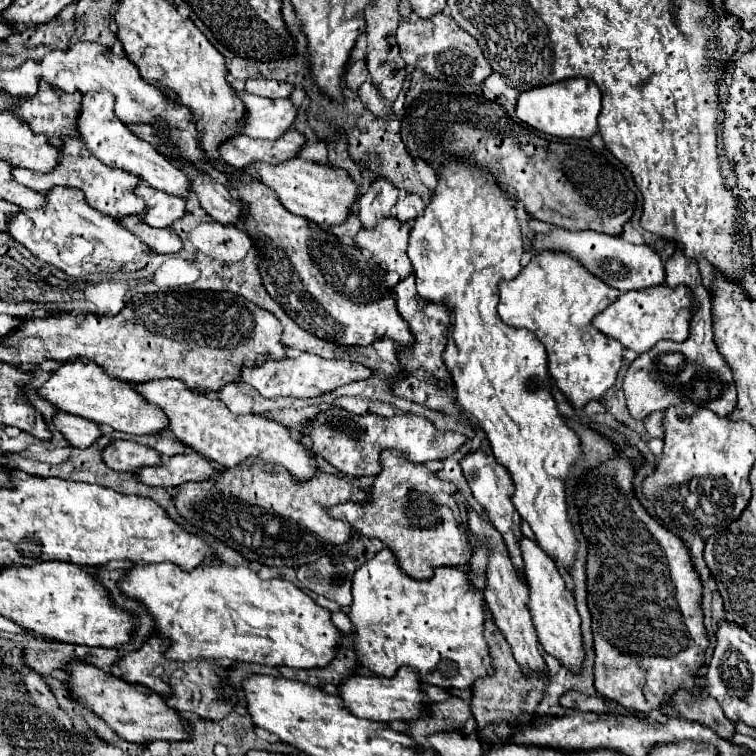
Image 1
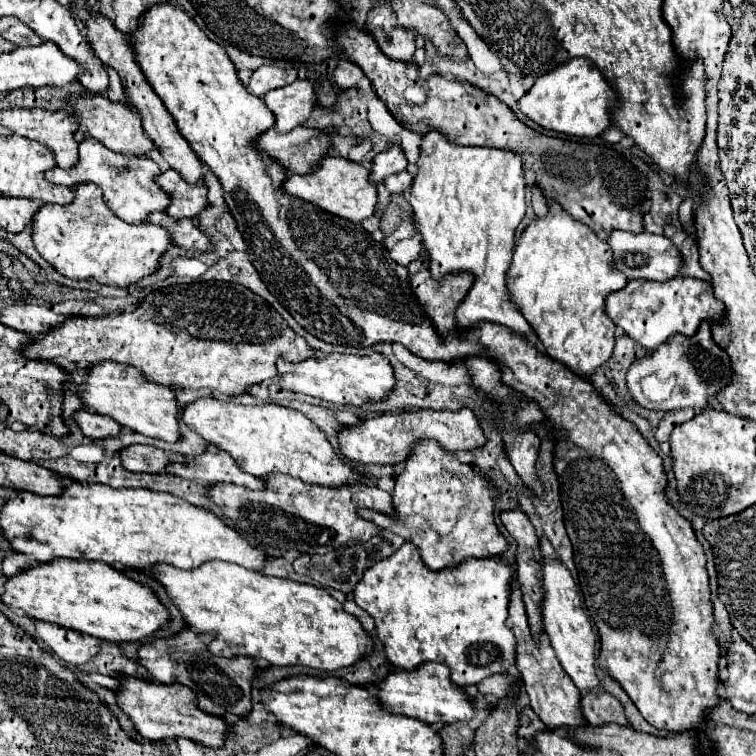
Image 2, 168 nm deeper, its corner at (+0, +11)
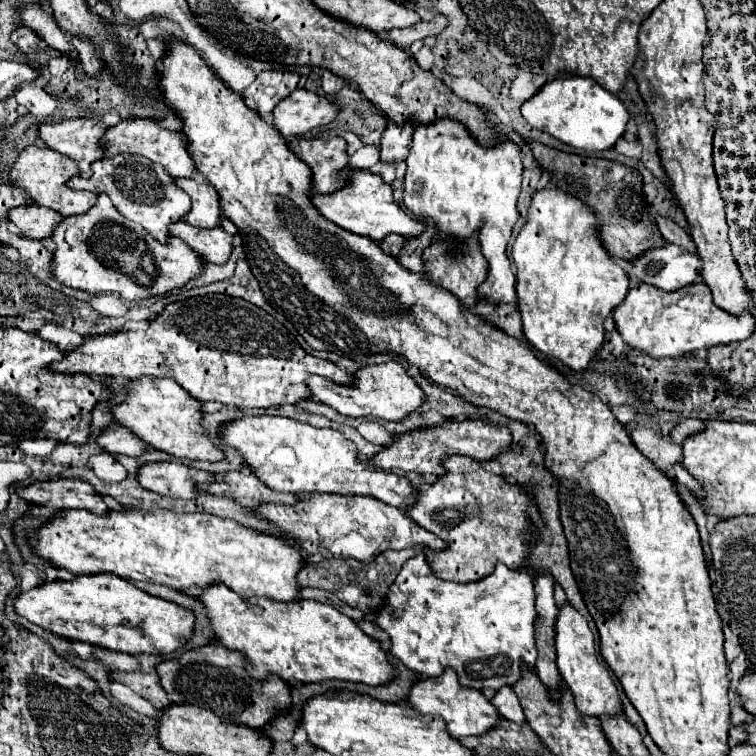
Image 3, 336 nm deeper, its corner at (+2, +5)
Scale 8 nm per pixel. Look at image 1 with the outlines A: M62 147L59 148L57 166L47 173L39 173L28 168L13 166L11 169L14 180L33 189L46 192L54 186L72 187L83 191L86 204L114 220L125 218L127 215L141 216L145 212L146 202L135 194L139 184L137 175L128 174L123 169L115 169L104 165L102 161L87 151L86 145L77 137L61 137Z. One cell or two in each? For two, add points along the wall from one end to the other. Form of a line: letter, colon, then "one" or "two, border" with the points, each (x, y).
A: one

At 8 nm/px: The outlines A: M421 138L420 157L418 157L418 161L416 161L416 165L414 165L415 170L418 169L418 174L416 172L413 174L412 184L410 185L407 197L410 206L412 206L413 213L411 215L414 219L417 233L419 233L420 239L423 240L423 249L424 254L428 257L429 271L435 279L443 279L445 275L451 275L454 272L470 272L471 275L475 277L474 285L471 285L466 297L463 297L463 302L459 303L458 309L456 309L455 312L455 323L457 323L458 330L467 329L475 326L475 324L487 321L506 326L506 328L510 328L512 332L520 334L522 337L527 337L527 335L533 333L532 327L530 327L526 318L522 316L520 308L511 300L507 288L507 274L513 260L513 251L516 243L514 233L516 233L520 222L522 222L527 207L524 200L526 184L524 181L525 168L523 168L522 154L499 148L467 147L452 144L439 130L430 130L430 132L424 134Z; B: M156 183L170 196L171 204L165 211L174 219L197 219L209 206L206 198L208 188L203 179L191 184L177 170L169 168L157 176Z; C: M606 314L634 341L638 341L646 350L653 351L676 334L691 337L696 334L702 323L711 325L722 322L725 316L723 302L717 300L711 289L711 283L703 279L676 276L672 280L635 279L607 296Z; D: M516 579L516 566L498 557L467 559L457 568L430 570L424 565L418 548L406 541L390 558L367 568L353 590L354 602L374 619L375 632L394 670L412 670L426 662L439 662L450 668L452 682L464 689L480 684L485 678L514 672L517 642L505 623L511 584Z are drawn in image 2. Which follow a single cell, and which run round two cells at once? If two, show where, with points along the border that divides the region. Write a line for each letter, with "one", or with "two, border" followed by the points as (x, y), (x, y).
A: one
B: one
C: one
D: one

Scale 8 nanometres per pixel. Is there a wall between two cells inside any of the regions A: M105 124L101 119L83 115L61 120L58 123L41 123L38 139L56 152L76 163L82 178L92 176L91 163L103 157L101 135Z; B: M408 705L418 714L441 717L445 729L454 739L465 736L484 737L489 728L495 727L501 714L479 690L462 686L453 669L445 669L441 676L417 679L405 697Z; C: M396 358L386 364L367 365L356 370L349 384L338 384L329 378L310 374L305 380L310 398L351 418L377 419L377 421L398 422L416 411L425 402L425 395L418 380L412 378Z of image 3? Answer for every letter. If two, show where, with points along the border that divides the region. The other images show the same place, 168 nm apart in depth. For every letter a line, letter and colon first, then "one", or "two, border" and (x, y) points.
A: one
B: one
C: one

